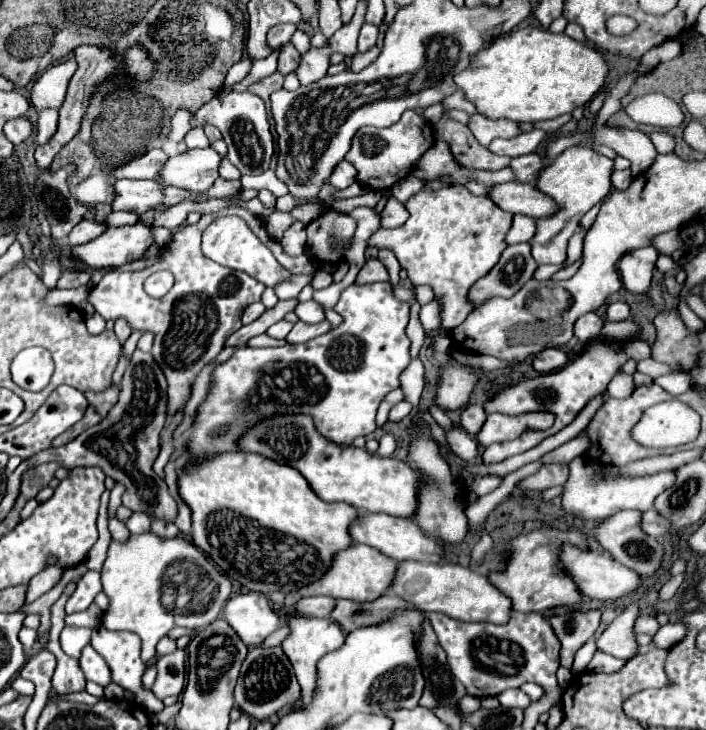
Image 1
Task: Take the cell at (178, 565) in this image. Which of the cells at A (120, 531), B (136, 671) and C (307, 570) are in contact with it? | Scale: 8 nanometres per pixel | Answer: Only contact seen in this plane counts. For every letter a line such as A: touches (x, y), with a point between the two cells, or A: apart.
A: touches (122, 543)
B: touches (130, 632)
C: touches (211, 561)

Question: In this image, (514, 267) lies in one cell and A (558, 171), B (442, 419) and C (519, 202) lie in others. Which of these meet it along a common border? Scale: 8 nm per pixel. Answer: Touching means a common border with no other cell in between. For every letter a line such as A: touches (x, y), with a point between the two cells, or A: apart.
A: touches (531, 255)
B: apart
C: apart

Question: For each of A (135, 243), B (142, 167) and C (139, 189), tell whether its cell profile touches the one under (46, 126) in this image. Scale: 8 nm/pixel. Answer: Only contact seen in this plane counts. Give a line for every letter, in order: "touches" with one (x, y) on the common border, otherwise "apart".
A: apart
B: apart
C: apart

